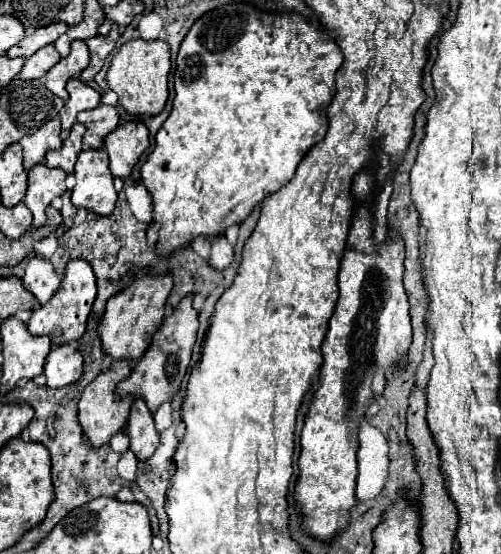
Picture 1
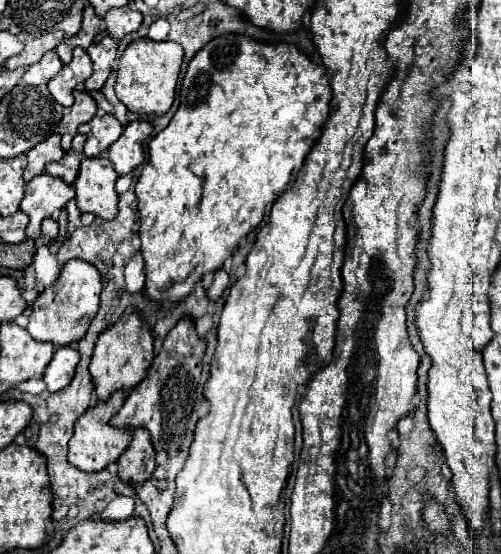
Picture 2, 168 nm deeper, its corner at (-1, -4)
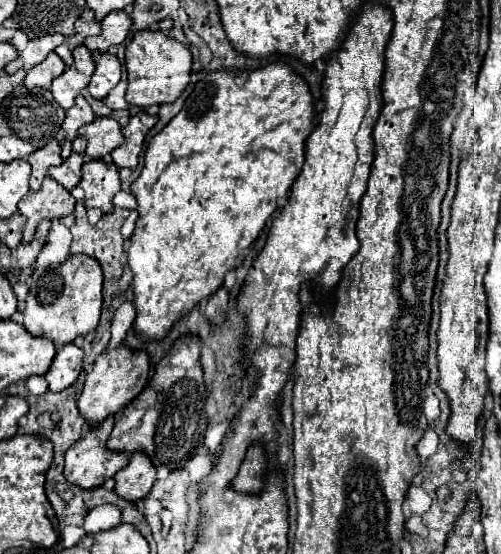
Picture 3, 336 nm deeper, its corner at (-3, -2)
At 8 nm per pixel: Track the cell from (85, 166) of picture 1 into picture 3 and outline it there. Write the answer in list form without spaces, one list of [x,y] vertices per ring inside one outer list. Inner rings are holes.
[[[92,159],[82,165],[82,181],[80,187],[84,189],[84,205],[98,207],[104,213],[112,213],[112,197],[120,191],[120,177],[118,167],[112,161]]]

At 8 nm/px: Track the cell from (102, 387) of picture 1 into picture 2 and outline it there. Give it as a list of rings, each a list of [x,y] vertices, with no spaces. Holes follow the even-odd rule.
[[[116,391],[108,401],[94,405],[76,421],[74,435],[68,443],[68,463],[70,465],[74,465],[76,469],[86,471],[86,473],[98,473],[98,471],[106,469],[110,463],[118,461],[118,457],[126,451],[126,447],[132,441],[132,431],[116,429],[110,425],[110,417],[114,413],[118,413],[118,409],[122,407],[122,401],[124,401],[124,393]]]

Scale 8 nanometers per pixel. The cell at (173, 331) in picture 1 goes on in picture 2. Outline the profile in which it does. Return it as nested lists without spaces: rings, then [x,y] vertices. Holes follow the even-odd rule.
[[[190,317],[178,321],[178,325],[166,335],[162,351],[152,361],[146,379],[128,393],[122,409],[110,419],[110,425],[116,425],[118,429],[148,429],[156,451],[166,451],[172,439],[184,437],[196,401],[196,389],[200,385],[204,351],[206,343],[198,337],[194,321]]]

